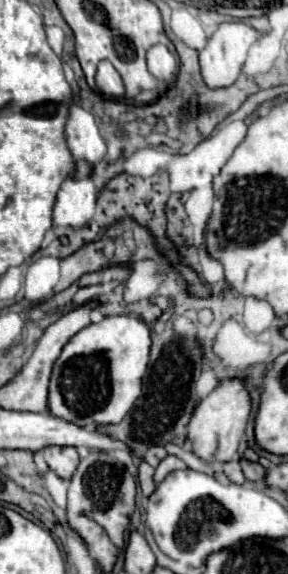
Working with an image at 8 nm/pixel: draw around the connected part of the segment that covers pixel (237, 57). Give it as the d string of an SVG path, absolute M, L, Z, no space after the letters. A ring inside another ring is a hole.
M233 21L233 23L221 23L217 27L217 31L209 37L205 49L199 51L199 63L201 63L201 75L207 83L207 87L229 87L237 81L241 67L245 63L247 57L247 49L261 39L261 31L253 29L247 23L241 21Z

